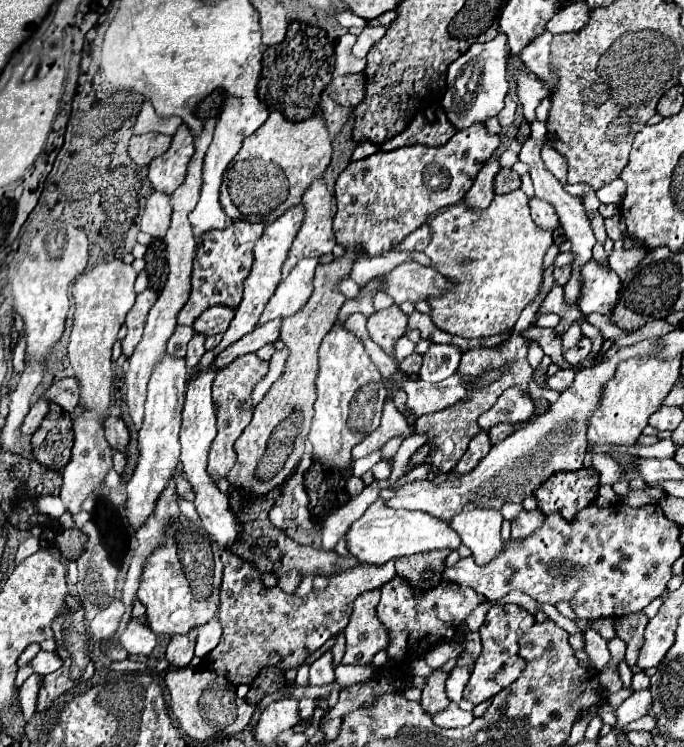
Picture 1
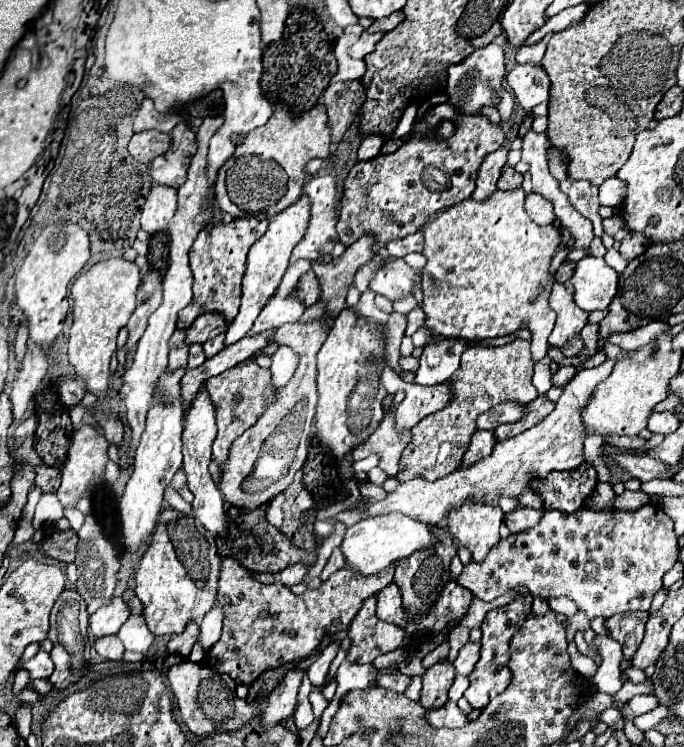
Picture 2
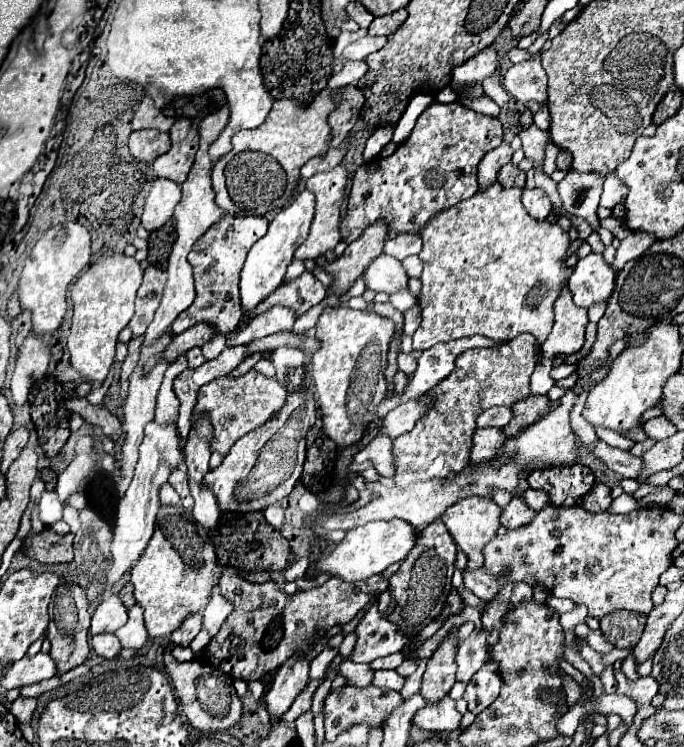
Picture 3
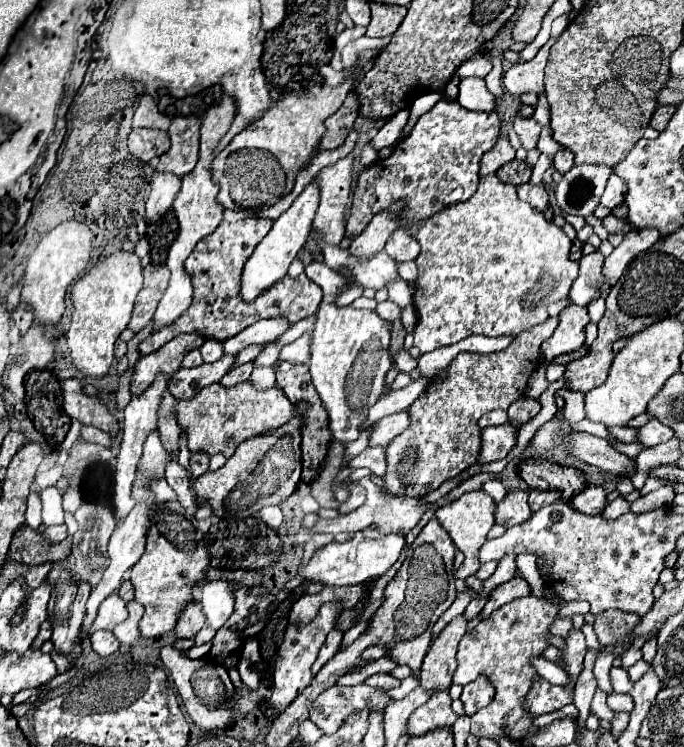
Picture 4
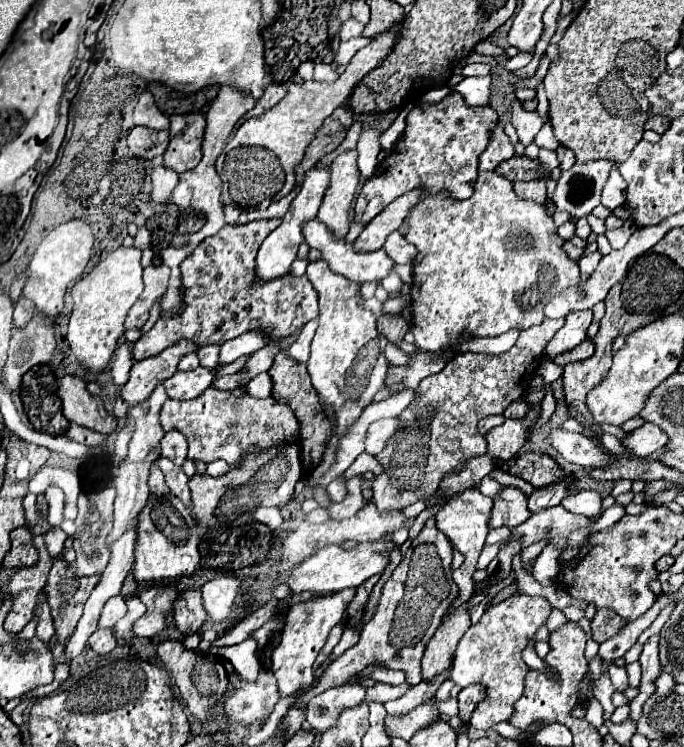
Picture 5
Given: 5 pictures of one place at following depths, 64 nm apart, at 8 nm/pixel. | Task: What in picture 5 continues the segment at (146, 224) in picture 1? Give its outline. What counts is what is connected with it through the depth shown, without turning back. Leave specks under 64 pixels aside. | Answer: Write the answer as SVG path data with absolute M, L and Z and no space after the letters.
M158 166L152 172L152 204L160 206L170 200L170 194L178 186L178 174L170 168Z

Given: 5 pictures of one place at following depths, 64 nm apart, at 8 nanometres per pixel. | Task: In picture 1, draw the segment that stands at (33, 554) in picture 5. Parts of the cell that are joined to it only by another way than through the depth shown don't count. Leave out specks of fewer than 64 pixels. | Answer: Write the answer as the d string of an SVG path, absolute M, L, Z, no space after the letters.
M70 528L70 530L64 530L58 538L56 538L56 546L58 550L62 552L64 558L68 560L76 560L82 552L84 552L84 534L78 532L78 528Z

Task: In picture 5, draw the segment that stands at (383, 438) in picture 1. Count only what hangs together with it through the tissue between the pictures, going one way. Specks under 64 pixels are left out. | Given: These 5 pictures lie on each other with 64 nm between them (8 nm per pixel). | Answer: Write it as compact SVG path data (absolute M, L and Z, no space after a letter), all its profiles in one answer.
M362 452L362 454L352 462L352 466L344 472L344 476L346 476L346 478L352 478L352 476L364 474L364 472L368 472L368 470L372 470L372 472L378 476L380 470L382 470L382 464L376 460L376 456Z

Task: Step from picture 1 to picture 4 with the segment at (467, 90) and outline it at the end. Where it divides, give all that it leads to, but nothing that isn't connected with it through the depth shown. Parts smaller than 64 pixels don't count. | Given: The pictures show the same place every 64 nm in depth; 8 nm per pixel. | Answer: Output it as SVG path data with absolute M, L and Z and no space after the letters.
M476 54L474 58L470 58L468 62L464 62L456 74L460 78L468 78L468 76L478 76L478 78L484 78L488 72L492 70L492 62L486 54Z

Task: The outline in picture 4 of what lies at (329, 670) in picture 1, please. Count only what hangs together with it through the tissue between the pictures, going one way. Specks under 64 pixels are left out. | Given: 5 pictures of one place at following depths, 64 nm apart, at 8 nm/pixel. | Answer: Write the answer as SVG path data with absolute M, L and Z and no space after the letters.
M332 630L326 638L326 642L322 644L322 650L318 652L316 662L312 664L312 674L318 674L318 670L340 650L340 642L342 642L342 632L340 630Z

